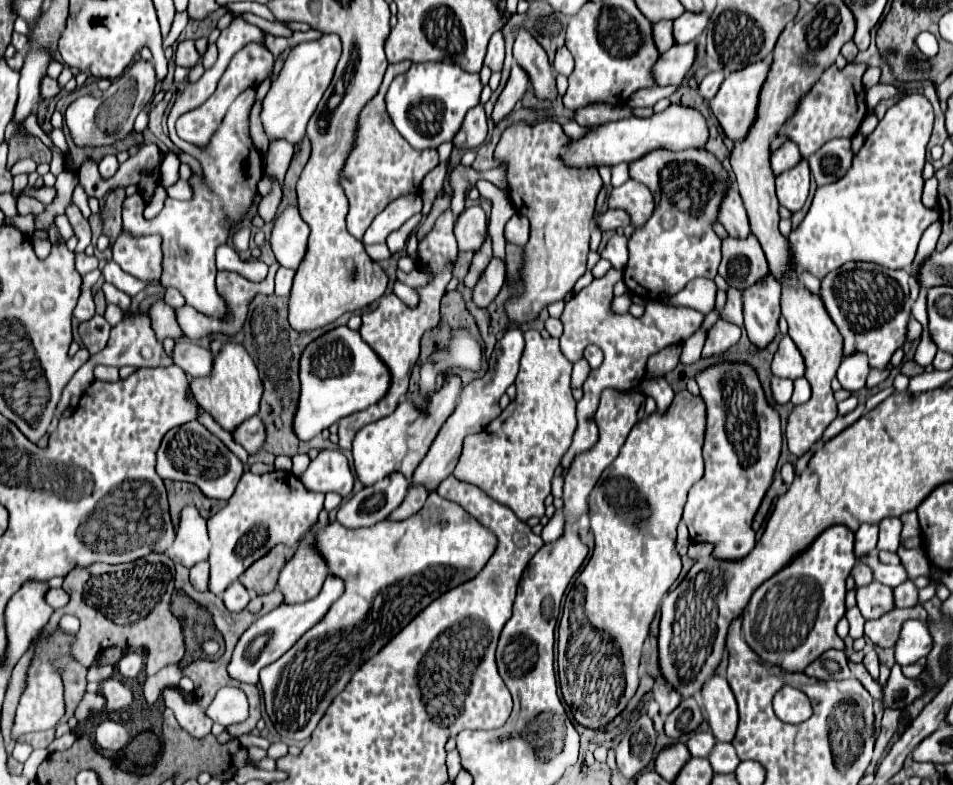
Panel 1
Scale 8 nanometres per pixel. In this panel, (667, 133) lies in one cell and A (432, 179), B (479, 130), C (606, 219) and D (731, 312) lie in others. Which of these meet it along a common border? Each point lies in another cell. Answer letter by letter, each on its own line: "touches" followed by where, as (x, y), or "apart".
A: apart
B: apart
C: apart
D: apart

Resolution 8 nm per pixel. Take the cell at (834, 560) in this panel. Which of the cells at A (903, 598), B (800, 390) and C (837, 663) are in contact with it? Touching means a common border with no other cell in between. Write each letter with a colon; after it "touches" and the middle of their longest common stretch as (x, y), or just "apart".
A: apart
B: apart
C: touches (822, 654)

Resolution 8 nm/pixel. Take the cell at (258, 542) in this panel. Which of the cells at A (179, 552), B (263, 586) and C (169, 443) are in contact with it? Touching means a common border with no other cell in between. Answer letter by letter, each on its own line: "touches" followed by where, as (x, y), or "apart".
A: touches (210, 540)
B: touches (263, 557)
C: touches (235, 487)

